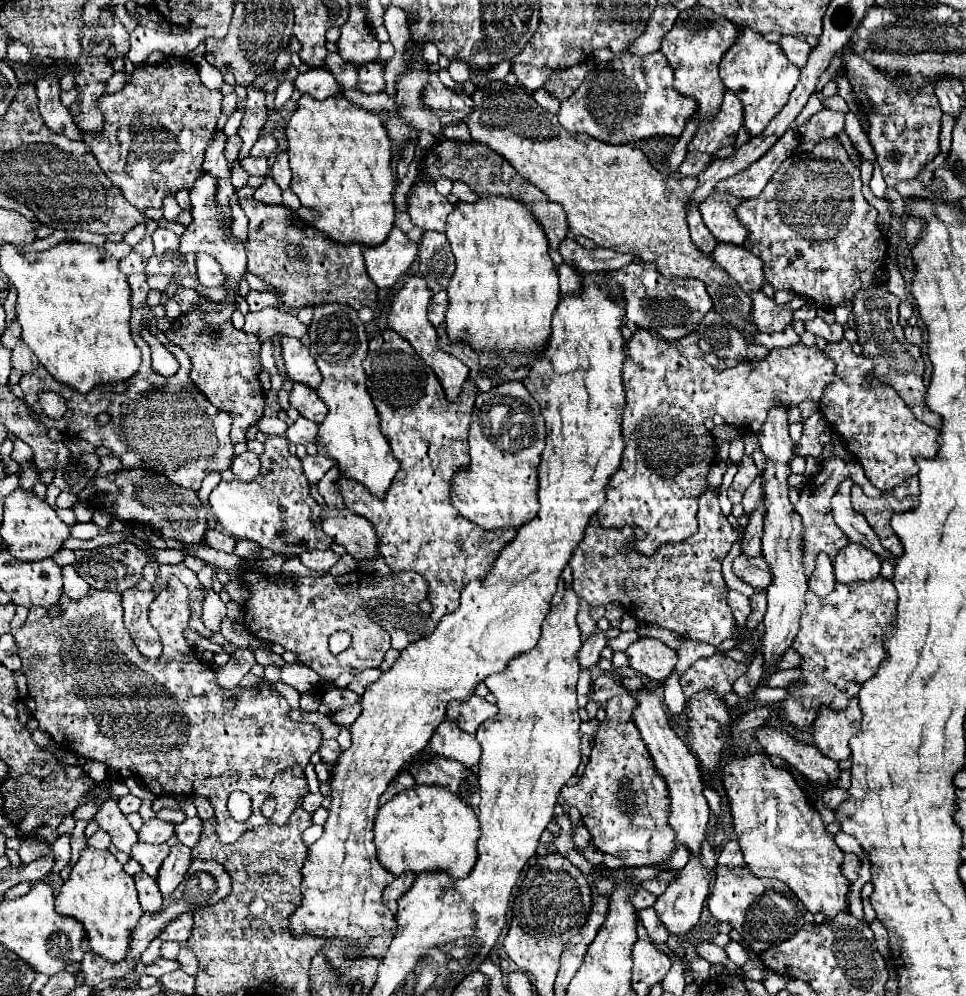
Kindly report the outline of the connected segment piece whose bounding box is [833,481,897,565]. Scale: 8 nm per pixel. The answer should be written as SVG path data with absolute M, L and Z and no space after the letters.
M847 481L841 487L841 493L837 493L837 497L833 497L833 517L835 517L835 523L839 525L839 529L847 535L847 539L851 543L865 545L867 549L871 549L873 553L877 553L881 559L889 559L895 565L897 559L893 555L889 555L881 547L881 543L877 541L877 535L873 533L873 529L869 529L869 523L865 521L865 517L861 517L859 513L853 511L849 493L851 493L851 485Z

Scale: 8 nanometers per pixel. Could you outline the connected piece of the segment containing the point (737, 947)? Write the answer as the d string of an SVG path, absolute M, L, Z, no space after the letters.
M731 939L729 943L727 943L727 955L729 955L729 959L735 963L735 965L739 965L739 967L743 967L745 963L747 963L747 959L749 959L749 955L747 955L747 951L743 951L743 947L741 947L741 943L739 941L735 941L735 939Z

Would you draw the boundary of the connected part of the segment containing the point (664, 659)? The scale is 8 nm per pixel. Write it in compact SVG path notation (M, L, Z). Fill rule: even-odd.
M643 637L637 643L633 643L627 649L627 657L637 673L657 683L665 683L665 679L669 677L669 673L675 669L677 663L677 653L659 639L651 637Z

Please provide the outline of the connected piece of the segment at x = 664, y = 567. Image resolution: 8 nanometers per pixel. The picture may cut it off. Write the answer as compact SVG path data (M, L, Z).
M713 493L701 497L697 519L699 531L693 537L677 545L663 545L653 557L637 557L637 553L621 551L621 545L631 537L629 529L609 531L599 525L589 525L569 561L573 569L573 591L587 599L589 605L619 603L625 613L639 621L665 627L683 639L721 645L737 633L733 613L727 605L721 561L739 539L739 531L721 515L719 499Z

